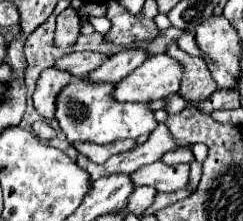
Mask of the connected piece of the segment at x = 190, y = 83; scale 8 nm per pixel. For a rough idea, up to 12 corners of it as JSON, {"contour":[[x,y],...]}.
{"contour":[[166,50],[184,66],[180,94],[204,100],[216,90],[206,62],[182,52]]}

